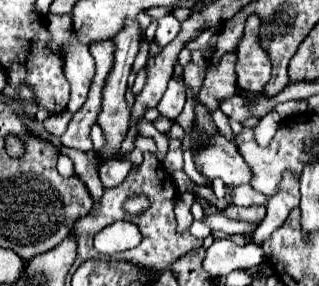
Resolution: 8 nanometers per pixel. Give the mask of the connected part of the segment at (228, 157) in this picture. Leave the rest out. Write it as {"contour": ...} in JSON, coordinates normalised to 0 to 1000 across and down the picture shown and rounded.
{"contour":[[[693,462],[680,476],[643,483],[630,531],[611,552],[611,580],[649,622],[693,622],[718,650],[781,643],[781,629],[793,629],[781,573],[762,559],[743,510],[705,490]]]}

